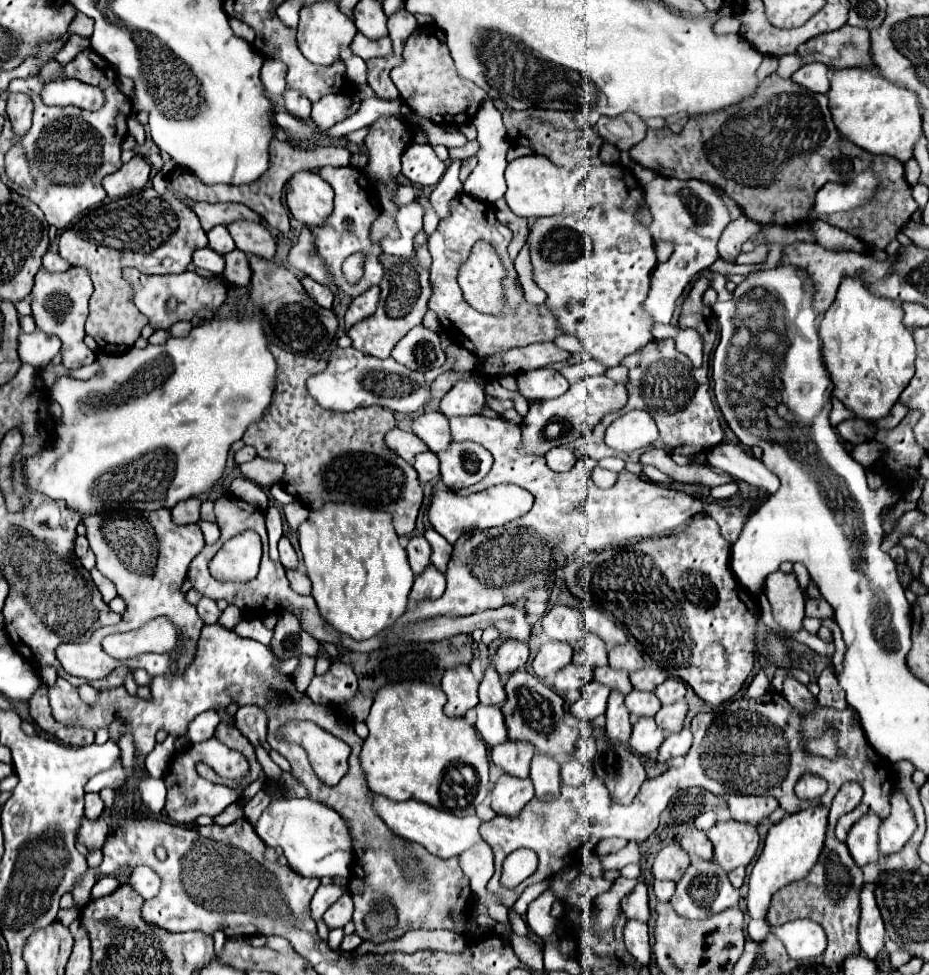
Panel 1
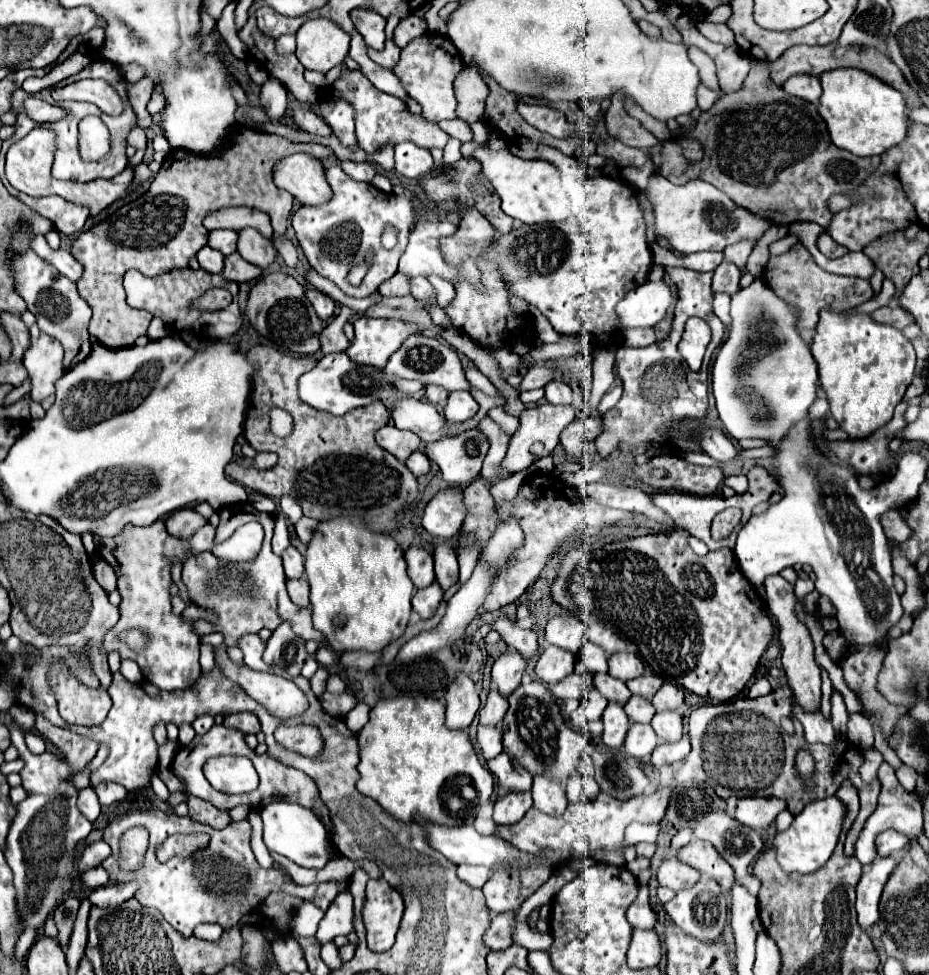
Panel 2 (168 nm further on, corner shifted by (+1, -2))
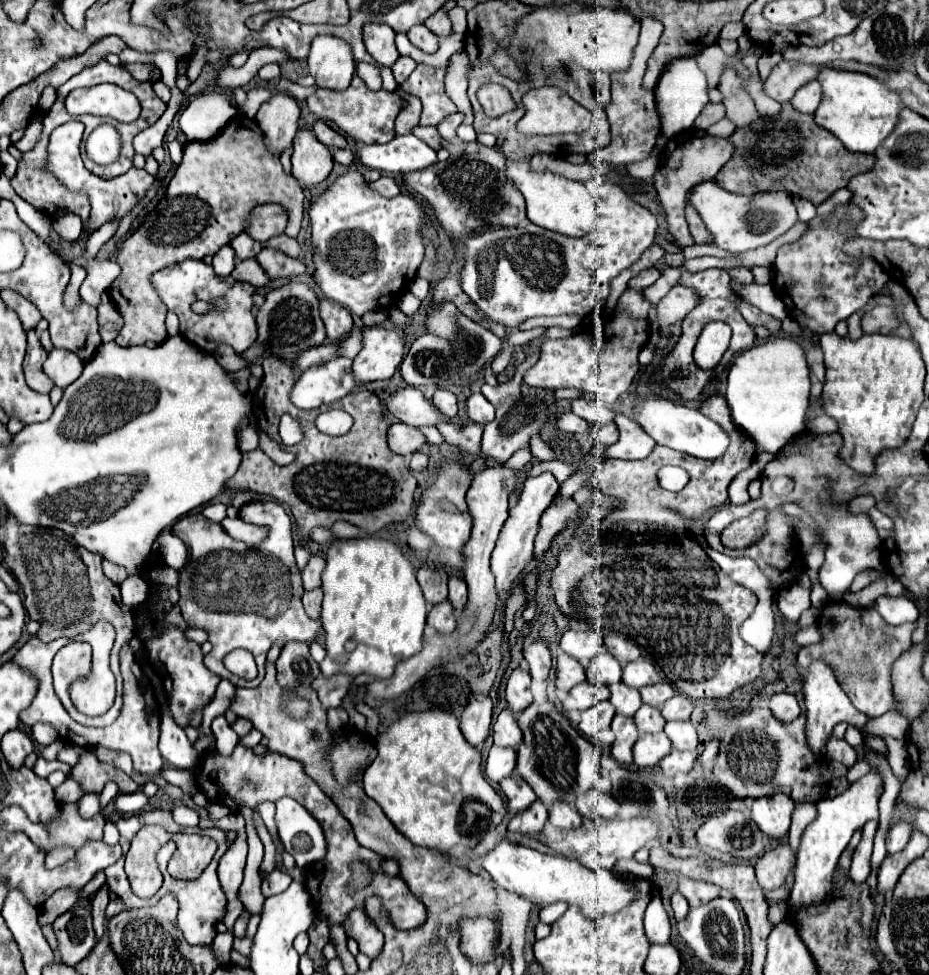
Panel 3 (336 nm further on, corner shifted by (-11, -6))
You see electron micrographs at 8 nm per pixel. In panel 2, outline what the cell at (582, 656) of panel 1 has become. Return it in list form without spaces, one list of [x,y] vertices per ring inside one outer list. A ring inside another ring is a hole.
[[[586,639],[580,653],[576,655],[576,671],[578,673],[592,673],[592,675],[594,673],[606,673],[608,663],[606,663],[604,649]]]

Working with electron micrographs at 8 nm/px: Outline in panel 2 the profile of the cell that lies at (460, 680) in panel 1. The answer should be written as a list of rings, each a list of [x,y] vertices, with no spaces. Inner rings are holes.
[[[460,673],[446,689],[446,725],[450,729],[466,729],[480,707],[474,681]]]

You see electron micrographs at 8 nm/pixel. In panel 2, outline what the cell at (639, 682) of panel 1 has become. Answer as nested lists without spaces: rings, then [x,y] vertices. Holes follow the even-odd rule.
[[[642,675],[642,677],[636,677],[632,681],[628,681],[628,689],[634,693],[634,695],[642,695],[646,699],[650,699],[662,685],[664,681],[658,677],[658,675]]]

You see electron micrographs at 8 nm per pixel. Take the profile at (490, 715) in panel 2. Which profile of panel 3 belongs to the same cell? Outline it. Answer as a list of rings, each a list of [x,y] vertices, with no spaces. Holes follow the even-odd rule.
[[[504,709],[498,715],[498,719],[494,723],[494,735],[492,737],[494,737],[494,745],[498,745],[498,747],[516,749],[522,743],[522,731],[520,731],[514,715],[508,709]]]

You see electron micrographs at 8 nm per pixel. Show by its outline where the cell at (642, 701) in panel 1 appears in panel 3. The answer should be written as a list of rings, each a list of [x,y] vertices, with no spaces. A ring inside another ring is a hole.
[[[642,705],[636,711],[634,723],[636,723],[640,733],[660,733],[664,729],[664,725],[666,725],[664,717],[660,715],[660,709],[650,707],[650,705]]]

